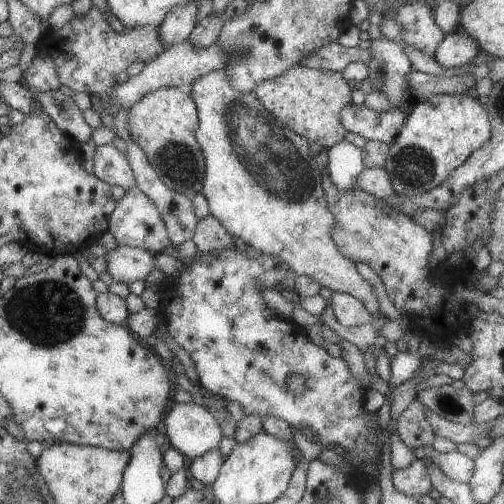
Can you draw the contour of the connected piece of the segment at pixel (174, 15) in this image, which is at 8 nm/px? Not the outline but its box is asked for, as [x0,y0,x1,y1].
[159,2,198,46]

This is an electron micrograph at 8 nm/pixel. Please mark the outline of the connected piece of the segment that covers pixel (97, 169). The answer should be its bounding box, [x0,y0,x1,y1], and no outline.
[89,145,136,190]

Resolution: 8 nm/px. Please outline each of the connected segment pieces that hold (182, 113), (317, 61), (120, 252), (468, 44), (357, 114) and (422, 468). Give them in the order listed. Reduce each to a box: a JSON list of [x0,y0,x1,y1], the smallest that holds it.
[[129,88,207,201],[299,41,371,73],[106,247,156,285],[433,30,479,72],[341,102,410,145],[393,459,433,499]]

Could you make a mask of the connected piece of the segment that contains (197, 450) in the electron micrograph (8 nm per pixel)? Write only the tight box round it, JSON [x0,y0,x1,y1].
[161,402,223,460]

